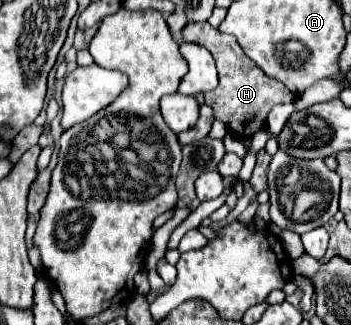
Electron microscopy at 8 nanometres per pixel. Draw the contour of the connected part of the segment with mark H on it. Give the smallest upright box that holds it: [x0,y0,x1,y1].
[182,23,294,139]

